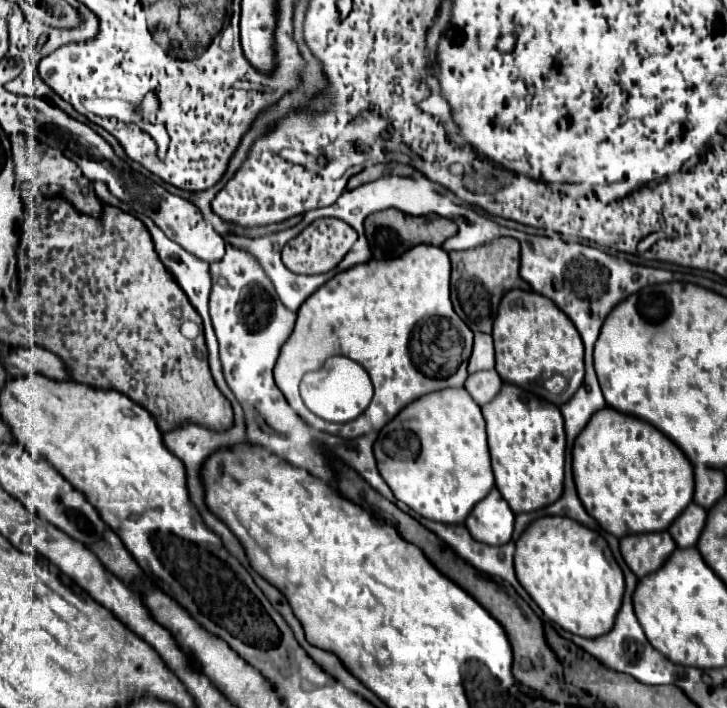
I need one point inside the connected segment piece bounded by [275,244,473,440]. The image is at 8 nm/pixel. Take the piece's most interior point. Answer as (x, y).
(378, 310)

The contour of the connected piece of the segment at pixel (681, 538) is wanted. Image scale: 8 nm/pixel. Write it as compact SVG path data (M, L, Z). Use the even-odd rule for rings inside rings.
M691 502L685 512L669 526L669 534L673 536L679 548L689 548L697 544L697 538L701 536L701 530L705 526L705 514L705 508Z

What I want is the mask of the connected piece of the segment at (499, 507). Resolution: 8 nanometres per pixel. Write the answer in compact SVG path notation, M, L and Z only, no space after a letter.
M495 488L473 508L469 518L465 520L465 526L473 534L473 538L489 546L507 544L513 536L513 524L515 514L509 510L509 504Z

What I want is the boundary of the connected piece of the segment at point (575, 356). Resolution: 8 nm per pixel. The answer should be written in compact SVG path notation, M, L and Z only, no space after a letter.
M509 290L501 300L497 318L493 322L493 340L495 340L495 360L497 360L495 370L501 374L503 382L517 384L519 388L537 392L543 398L551 396L553 404L569 402L569 398L573 398L573 394L579 390L585 376L583 342L573 322L549 298L535 292Z

